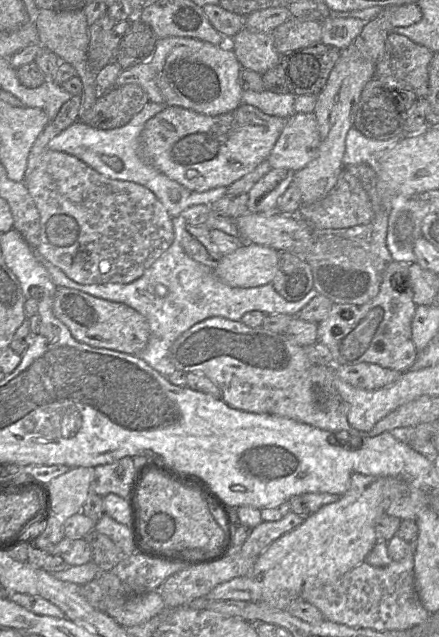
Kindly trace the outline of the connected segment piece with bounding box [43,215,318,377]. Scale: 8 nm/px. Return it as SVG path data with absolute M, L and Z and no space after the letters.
M180 215L172 218L172 243L139 278L130 283L79 284L67 277L59 268L43 261L57 287L76 289L96 298L125 304L144 316L150 325L151 334L147 346L138 356L166 377L176 370L169 358L170 347L193 325L211 317L240 321L245 313L252 310L261 311L265 315L287 314L296 317L318 294L312 288L301 300L287 301L276 292L271 282L251 288L231 287L225 284L216 276L212 268L192 260L184 252L181 240L186 225L185 219Z

